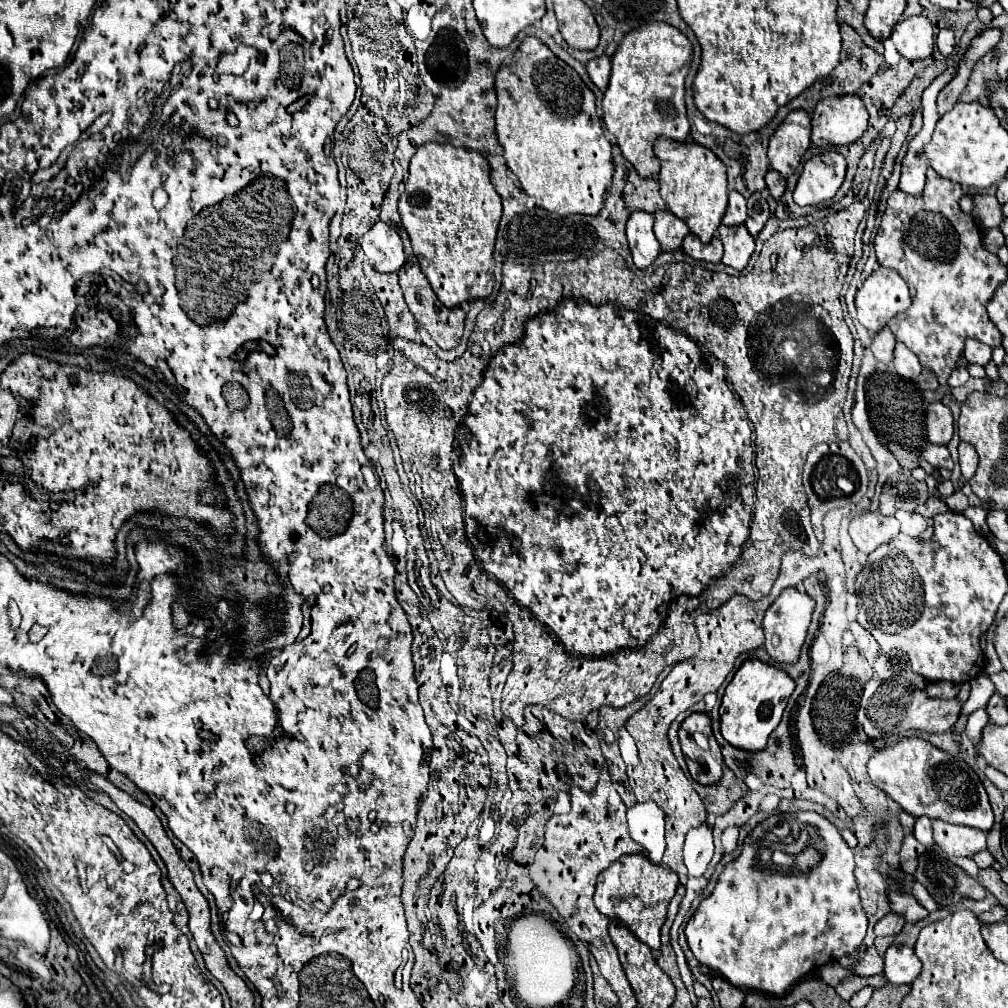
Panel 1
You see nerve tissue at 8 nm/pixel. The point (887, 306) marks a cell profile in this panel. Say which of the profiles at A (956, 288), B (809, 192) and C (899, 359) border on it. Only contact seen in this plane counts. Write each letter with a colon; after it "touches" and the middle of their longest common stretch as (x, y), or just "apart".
A: touches (907, 287)
B: apart
C: apart

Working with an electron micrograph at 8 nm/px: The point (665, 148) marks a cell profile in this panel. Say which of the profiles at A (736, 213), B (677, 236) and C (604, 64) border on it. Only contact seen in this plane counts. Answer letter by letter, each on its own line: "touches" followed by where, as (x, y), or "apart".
A: touches (726, 206)
B: touches (679, 218)
C: apart

